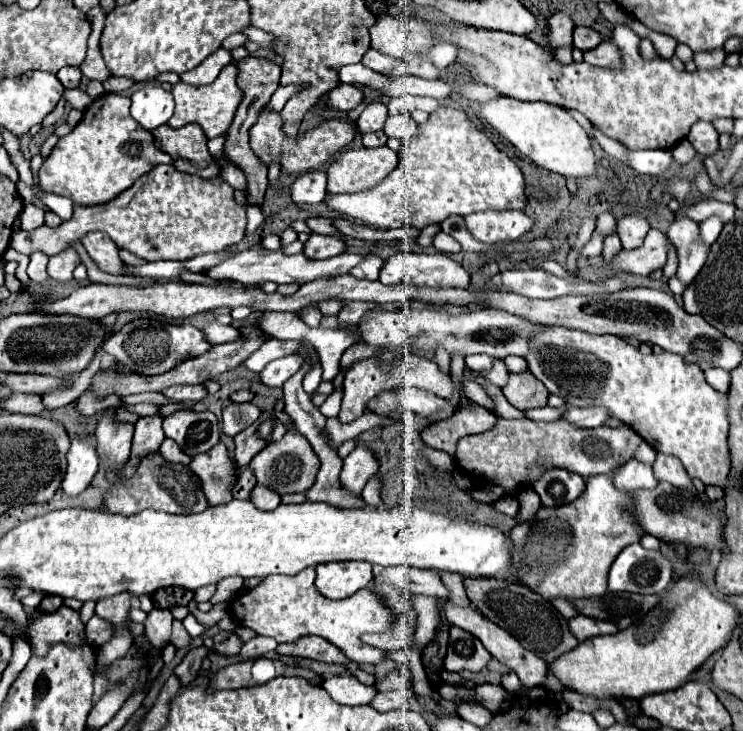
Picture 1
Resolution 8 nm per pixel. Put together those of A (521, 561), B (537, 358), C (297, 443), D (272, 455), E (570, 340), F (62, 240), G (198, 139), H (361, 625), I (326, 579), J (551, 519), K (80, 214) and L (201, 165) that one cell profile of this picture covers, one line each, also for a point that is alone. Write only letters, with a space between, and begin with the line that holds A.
A J
B E
C D
F K
G L
H
I

